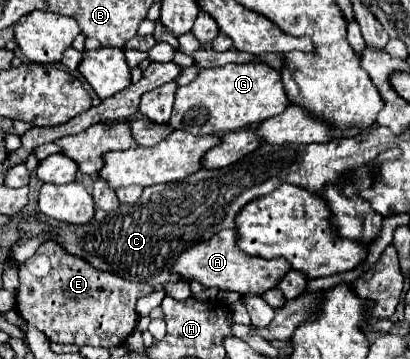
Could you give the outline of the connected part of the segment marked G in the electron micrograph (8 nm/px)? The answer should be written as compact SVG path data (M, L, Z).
M261 62L225 64L219 68L201 70L193 82L177 90L169 126L173 130L187 130L199 136L233 132L281 114L287 104L289 102L281 84L281 74L271 66Z

